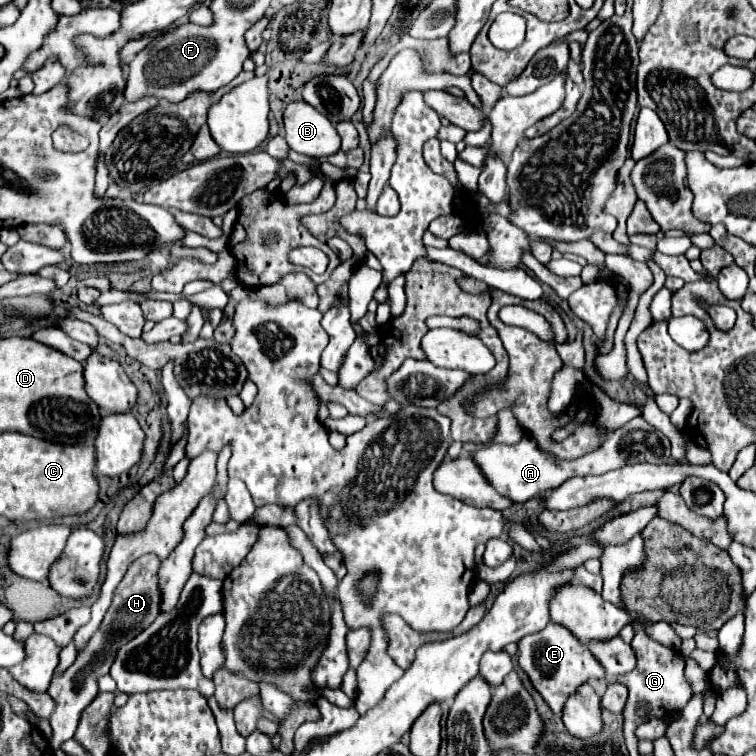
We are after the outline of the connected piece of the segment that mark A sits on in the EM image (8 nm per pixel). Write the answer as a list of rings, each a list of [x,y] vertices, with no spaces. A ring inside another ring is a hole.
[[[521,439],[517,445],[485,445],[469,453],[471,459],[479,465],[481,473],[485,475],[487,483],[493,485],[503,497],[511,499],[513,503],[523,503],[527,499],[533,499],[549,489],[559,487],[563,481],[569,479],[559,463],[555,463],[553,455],[543,453],[535,441]]]

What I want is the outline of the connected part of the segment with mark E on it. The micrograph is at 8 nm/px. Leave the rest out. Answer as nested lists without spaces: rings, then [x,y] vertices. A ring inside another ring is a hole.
[[[551,621],[551,623],[547,623],[545,629],[533,633],[533,635],[525,635],[525,639],[521,639],[517,643],[517,647],[519,647],[519,651],[517,651],[519,667],[529,677],[533,687],[541,693],[541,697],[545,699],[545,703],[551,707],[551,711],[555,715],[561,715],[563,703],[581,683],[585,683],[591,677],[595,677],[595,679],[605,677],[603,667],[591,655],[587,645],[583,645],[577,637],[573,637],[569,633],[567,627],[561,627],[559,623]]]

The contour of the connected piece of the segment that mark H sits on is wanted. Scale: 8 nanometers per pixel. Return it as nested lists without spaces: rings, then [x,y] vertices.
[[[149,553],[143,555],[141,559],[135,559],[123,581],[117,585],[115,595],[113,595],[113,603],[109,607],[109,611],[105,613],[99,629],[95,631],[95,635],[87,641],[87,645],[77,653],[75,663],[65,669],[61,675],[53,677],[51,687],[49,687],[49,695],[55,701],[55,709],[51,715],[51,727],[53,727],[53,739],[51,739],[51,747],[59,749],[59,745],[67,739],[71,739],[77,731],[77,723],[81,719],[83,709],[93,701],[93,697],[99,693],[99,685],[97,679],[109,673],[109,667],[113,665],[113,655],[117,655],[119,647],[123,647],[129,639],[137,637],[145,627],[149,627],[155,617],[159,615],[159,589],[157,589],[157,571],[159,571],[159,557]]]

